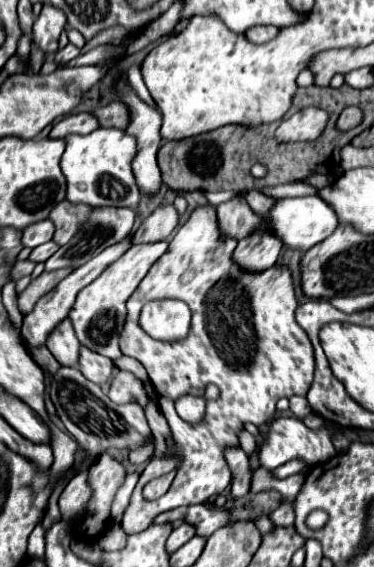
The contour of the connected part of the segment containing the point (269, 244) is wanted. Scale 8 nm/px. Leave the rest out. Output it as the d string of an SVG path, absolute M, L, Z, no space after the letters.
M266 229L238 241L234 249L234 263L246 271L264 271L278 259L282 243Z

